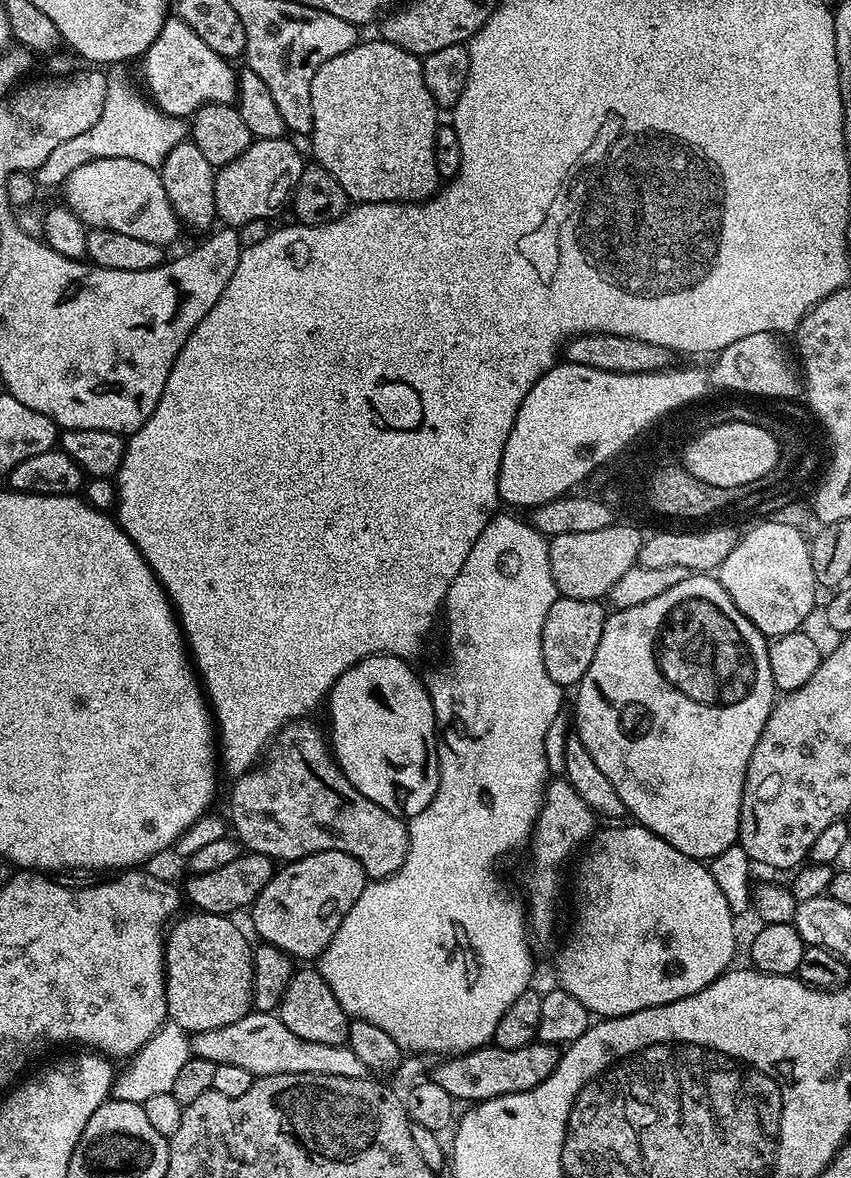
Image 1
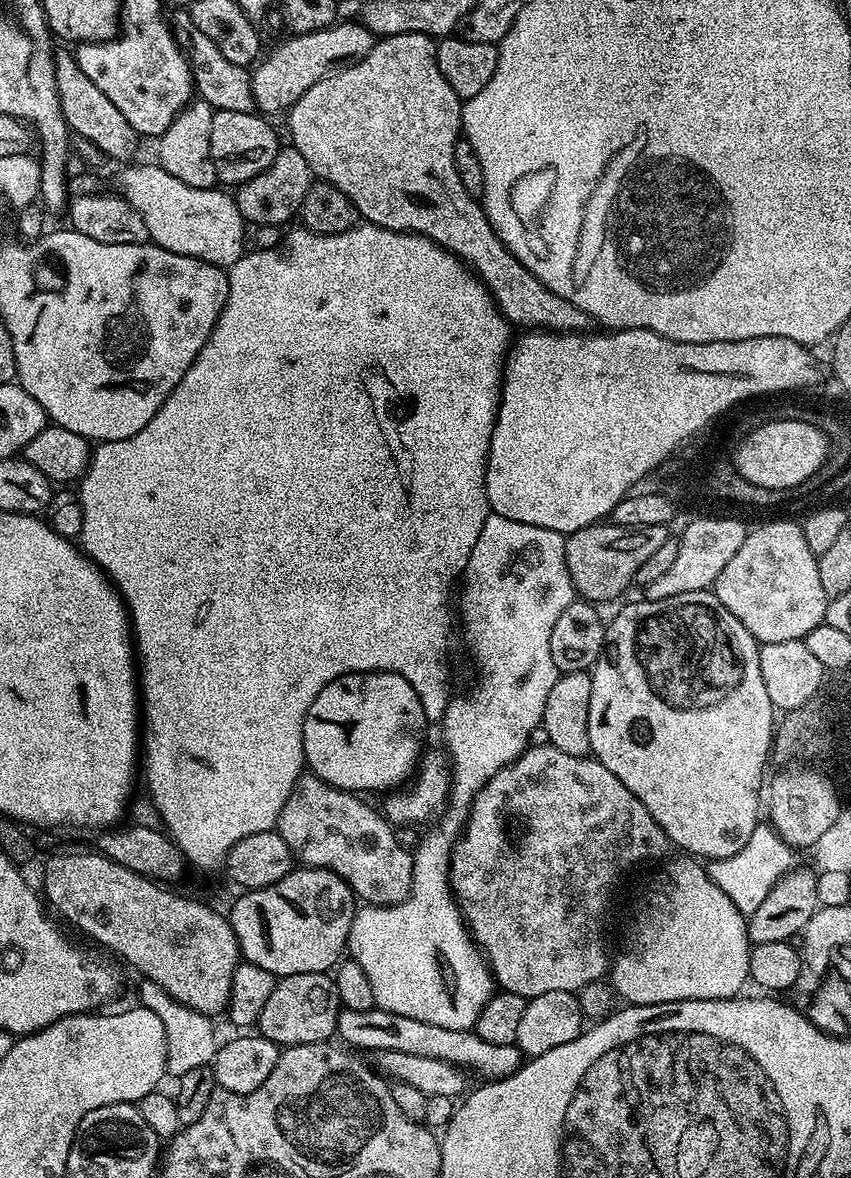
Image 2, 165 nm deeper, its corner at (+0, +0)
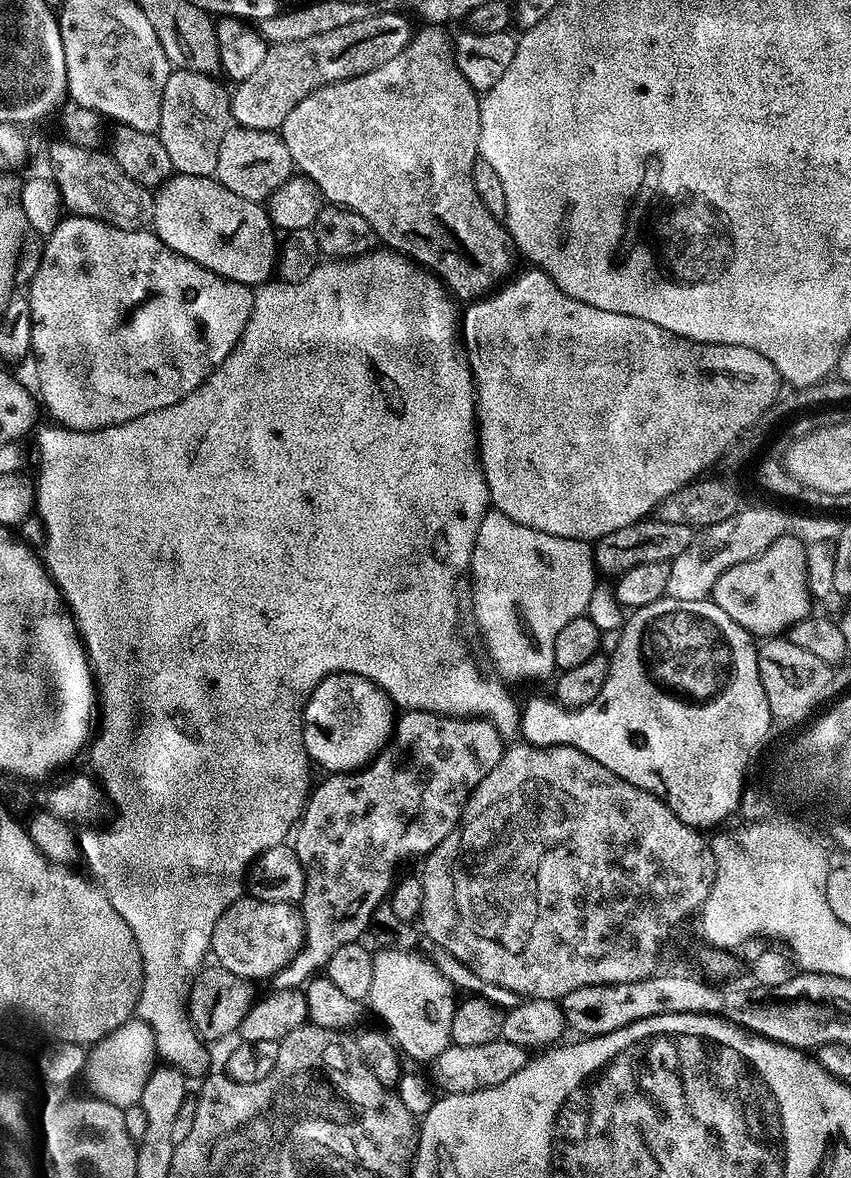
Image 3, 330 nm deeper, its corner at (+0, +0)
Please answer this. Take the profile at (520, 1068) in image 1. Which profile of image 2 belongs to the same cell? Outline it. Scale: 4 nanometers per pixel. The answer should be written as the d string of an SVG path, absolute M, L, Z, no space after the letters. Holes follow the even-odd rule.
M384 1008L343 1009L336 1023L336 1036L349 1049L365 1048L368 1054L378 1050L398 1050L402 1054L414 1054L421 1058L438 1058L469 1073L477 1072L481 1076L479 1079L484 1082L506 1078L514 1074L522 1063L522 1053L515 1044L494 1046L494 1042L482 1042L474 1030L446 1030L430 1022L418 1022L418 1018L387 1012Z

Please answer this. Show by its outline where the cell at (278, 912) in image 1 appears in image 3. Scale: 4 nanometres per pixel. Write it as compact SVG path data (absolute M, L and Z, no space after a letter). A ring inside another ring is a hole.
M255 898L235 900L216 923L211 955L215 963L253 982L267 981L298 954L304 944L304 914L295 904Z

